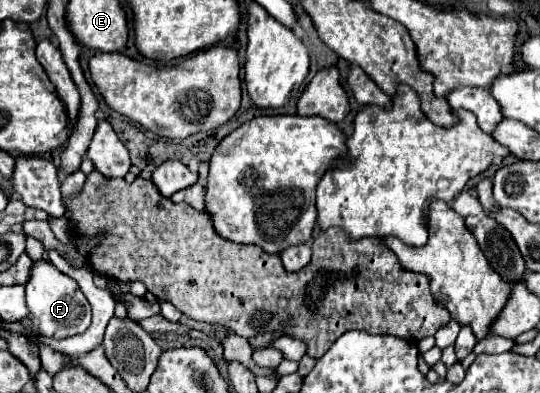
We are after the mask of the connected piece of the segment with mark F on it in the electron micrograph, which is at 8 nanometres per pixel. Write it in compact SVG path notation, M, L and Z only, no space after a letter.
M43 259L35 261L33 271L31 271L31 279L27 281L25 287L27 287L27 307L31 311L31 317L39 321L41 335L65 339L65 337L73 337L73 335L87 331L87 327L91 325L89 301L81 293L79 285L71 277L59 273L55 269L55 265L51 265Z

